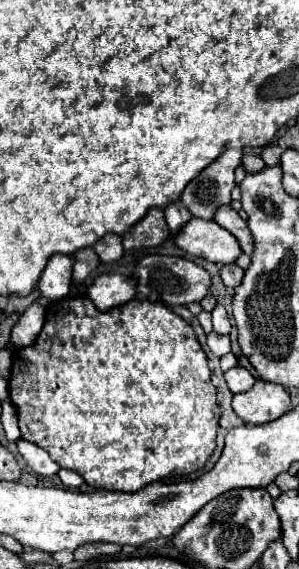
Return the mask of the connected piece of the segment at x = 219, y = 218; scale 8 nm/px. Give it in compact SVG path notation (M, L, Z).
M221 206L219 210L217 210L217 214L215 214L215 218L213 218L219 226L223 226L223 228L227 228L237 240L239 240L239 244L241 244L241 248L243 248L243 252L245 254L253 254L253 234L249 232L249 226L247 226L247 222L231 208L231 206Z

